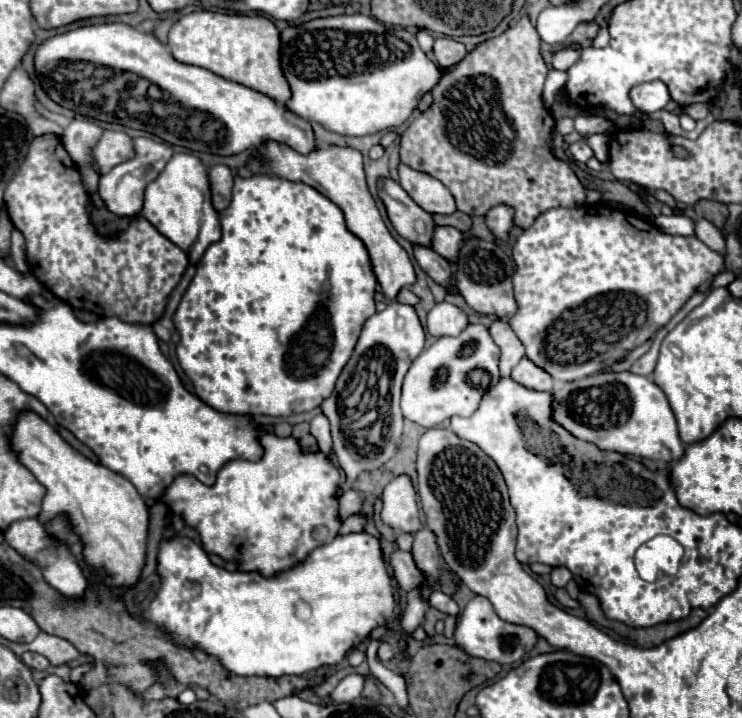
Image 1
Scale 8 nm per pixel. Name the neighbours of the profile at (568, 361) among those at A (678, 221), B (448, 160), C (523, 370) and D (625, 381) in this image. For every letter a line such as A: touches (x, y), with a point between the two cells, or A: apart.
A: touches (669, 232)
B: touches (552, 208)
C: touches (541, 367)
D: touches (578, 378)

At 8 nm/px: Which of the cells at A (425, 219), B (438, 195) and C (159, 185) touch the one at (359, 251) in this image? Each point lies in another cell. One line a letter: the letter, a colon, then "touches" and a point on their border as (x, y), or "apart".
A: apart
B: apart
C: touches (212, 242)

